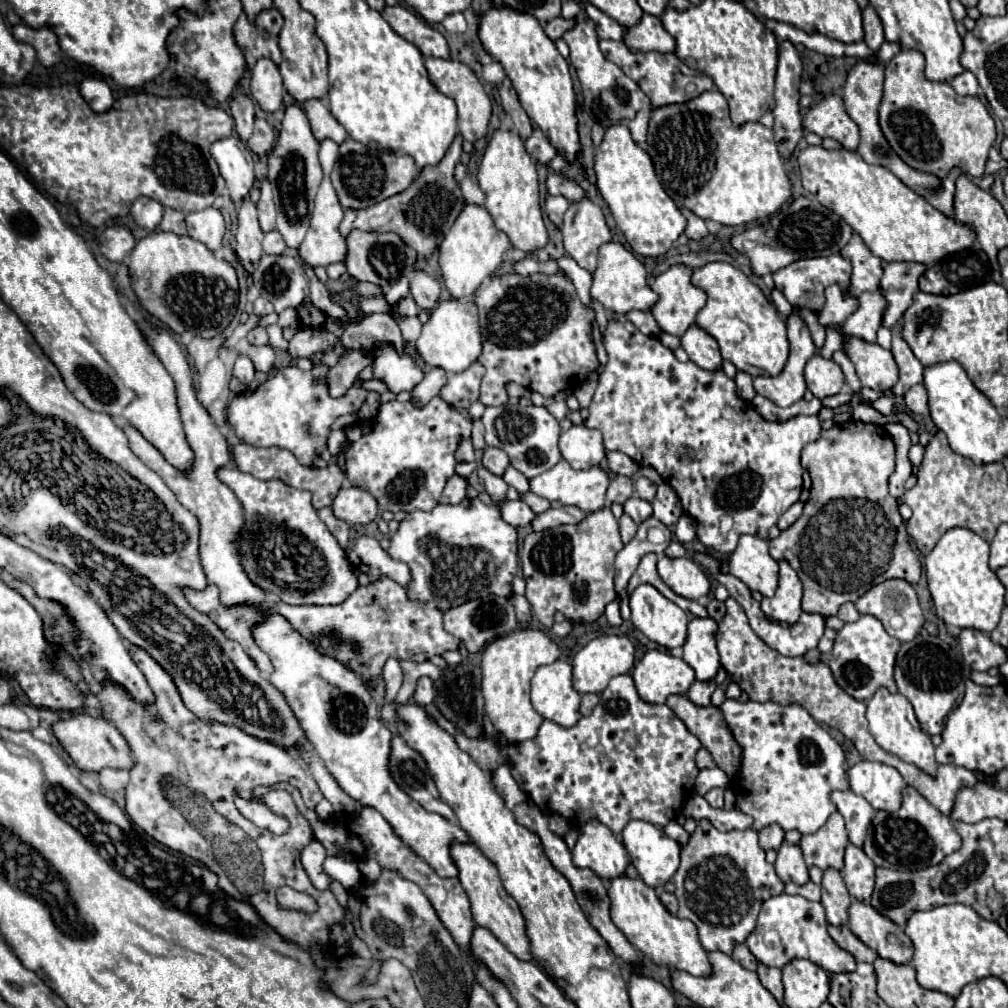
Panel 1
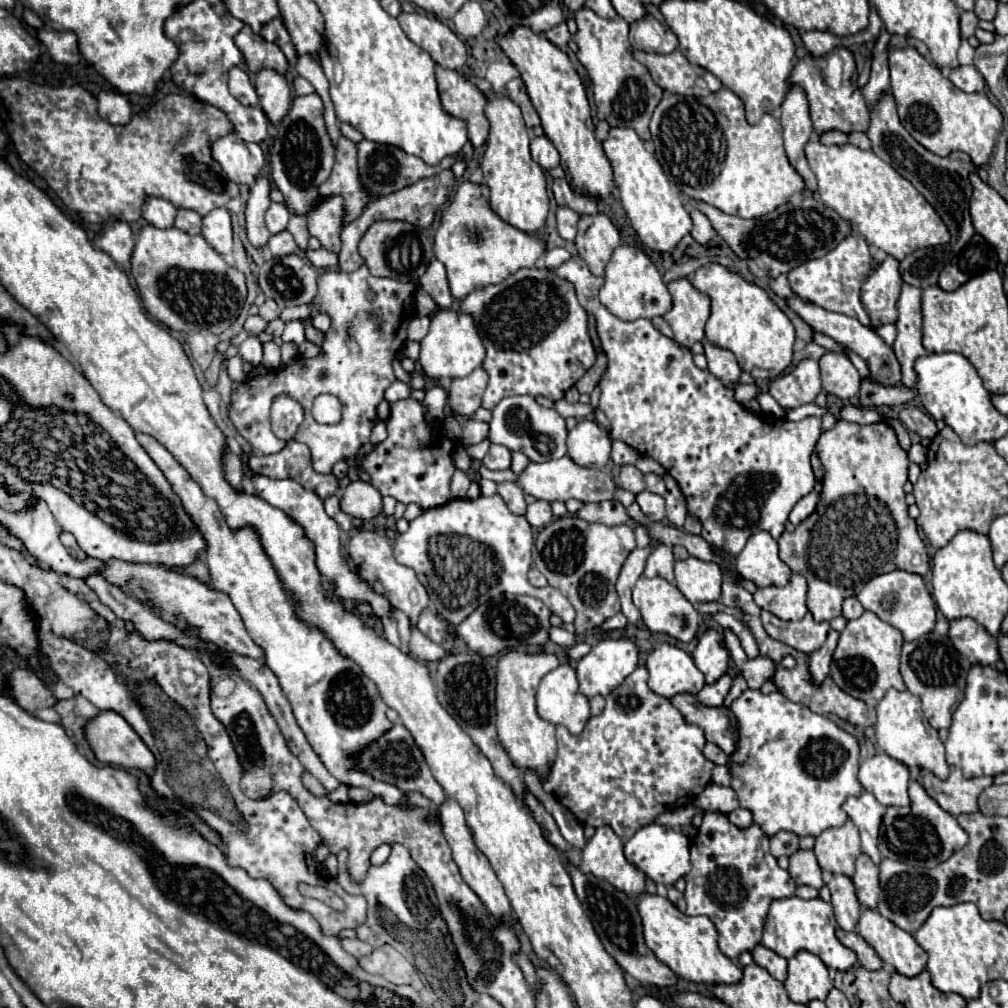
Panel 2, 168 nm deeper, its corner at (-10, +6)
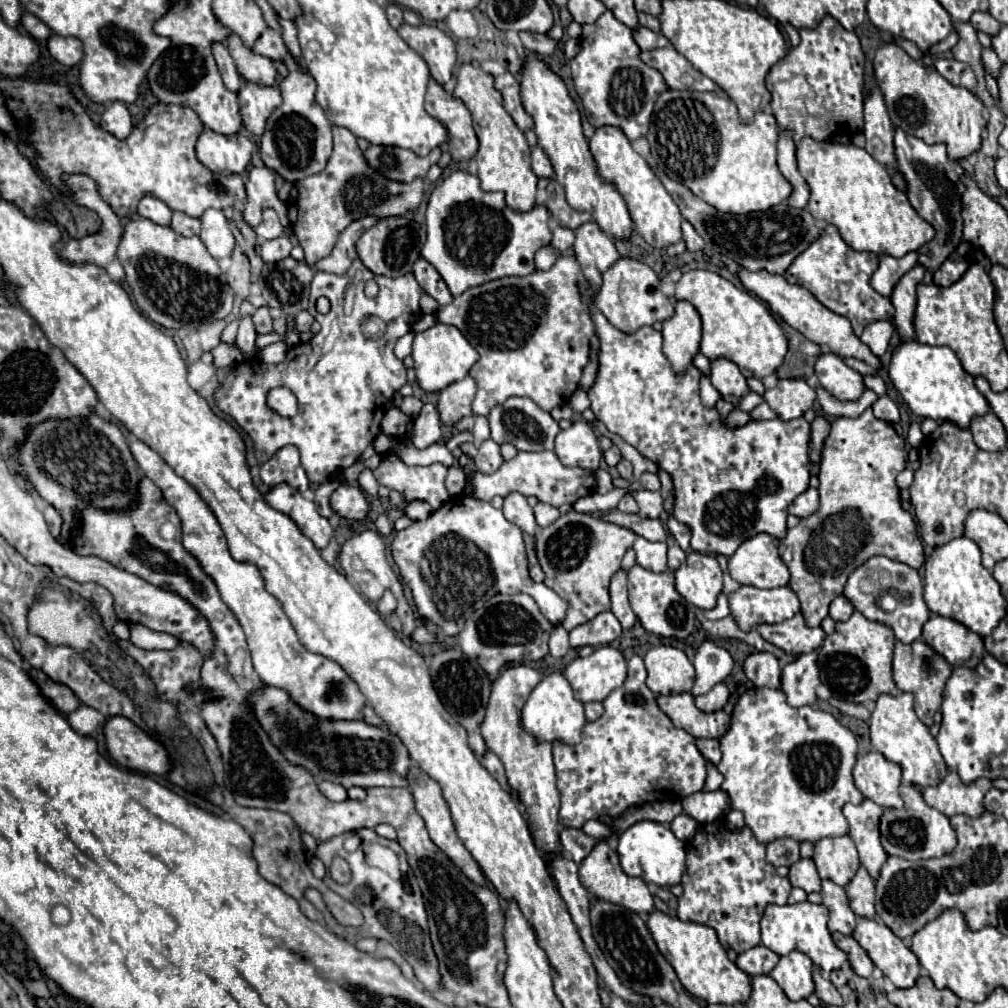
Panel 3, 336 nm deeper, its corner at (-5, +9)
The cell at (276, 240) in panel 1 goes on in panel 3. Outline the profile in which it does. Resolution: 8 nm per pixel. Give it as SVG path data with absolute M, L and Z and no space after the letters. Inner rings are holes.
M279 236L277 240L267 240L261 244L261 258L263 262L279 262L289 256L291 248L293 246L287 240L287 236Z

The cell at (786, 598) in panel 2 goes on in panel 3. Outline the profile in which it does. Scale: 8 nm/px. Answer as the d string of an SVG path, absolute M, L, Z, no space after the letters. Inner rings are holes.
M741 586L727 596L733 620L743 632L759 624L779 624L799 612L799 600L789 586L761 590L755 586Z

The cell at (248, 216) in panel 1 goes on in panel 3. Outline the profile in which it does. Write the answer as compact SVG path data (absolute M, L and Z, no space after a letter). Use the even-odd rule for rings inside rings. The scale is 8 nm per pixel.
M259 166L249 170L247 178L247 204L243 208L243 218L249 226L257 226L261 222L261 214L271 206L278 214L281 224L290 224L287 204L277 198L275 190L275 172Z

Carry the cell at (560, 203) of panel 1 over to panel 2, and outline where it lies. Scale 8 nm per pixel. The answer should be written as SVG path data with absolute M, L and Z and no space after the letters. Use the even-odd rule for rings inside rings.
M558 207L556 219L558 219L558 233L560 233L560 237L566 239L566 241L574 241L576 223L578 223L580 215L576 211L572 211L570 207Z

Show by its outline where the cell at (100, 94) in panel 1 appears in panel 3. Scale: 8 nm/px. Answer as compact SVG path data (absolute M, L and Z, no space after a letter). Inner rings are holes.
M113 102L105 114L101 116L101 128L107 130L109 134L113 134L115 138L119 140L125 140L131 130L133 130L133 124L131 124L131 114L127 110L125 104L117 104Z

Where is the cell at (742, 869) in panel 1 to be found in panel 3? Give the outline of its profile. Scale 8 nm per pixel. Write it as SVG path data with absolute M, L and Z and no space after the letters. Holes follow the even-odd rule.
M721 822L699 826L695 838L689 842L687 848L687 868L681 878L681 886L685 892L679 898L677 918L683 922L695 922L713 928L721 946L733 948L737 954L761 944L759 920L765 908L769 904L785 904L791 892L789 880L779 878L775 868L765 860L765 846L757 842L751 828L743 828L741 832L729 832Z

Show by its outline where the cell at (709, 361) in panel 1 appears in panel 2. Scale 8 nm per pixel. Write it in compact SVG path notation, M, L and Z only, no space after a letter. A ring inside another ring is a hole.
M704 341L704 355L708 359L708 371L722 379L726 387L734 387L740 377L740 365L736 363L736 357L732 351L722 349L710 341Z

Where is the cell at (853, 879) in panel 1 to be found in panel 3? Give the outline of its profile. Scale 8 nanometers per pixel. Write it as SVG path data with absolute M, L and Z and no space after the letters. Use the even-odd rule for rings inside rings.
M861 866L855 878L845 888L849 896L849 906L857 916L875 918L875 882Z

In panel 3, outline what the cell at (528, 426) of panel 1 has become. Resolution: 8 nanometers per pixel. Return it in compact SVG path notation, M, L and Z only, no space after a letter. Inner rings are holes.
M509 398L505 404L493 408L491 414L489 414L489 426L491 426L491 438L497 444L509 442L517 450L527 450L527 452L553 450L553 440L561 432L559 424L551 418L551 414L545 412L545 410L541 410L529 398Z

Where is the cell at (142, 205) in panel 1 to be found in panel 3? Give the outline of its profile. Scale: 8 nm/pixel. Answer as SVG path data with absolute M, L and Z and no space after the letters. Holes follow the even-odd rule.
M145 196L145 198L139 202L137 212L139 212L143 218L147 218L147 220L159 224L159 226L169 226L169 224L171 224L171 214L173 214L171 208L169 208L165 202L161 202L161 200L153 198L153 196Z

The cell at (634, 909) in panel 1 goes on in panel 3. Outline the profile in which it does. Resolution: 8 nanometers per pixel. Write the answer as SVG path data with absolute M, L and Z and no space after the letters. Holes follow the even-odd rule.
M659 910L647 916L647 926L653 934L653 940L657 942L659 952L669 960L669 964L673 964L681 984L691 996L705 1000L707 1004L727 1006L745 1004L749 1000L751 978L727 958L727 952L719 944L713 928L705 928L703 924L681 922L679 918L671 918Z

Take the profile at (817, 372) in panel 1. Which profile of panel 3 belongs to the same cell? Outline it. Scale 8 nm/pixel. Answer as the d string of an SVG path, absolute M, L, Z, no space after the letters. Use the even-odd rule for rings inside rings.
M821 354L815 364L819 384L837 400L859 400L865 392L863 376L849 368L837 354Z

